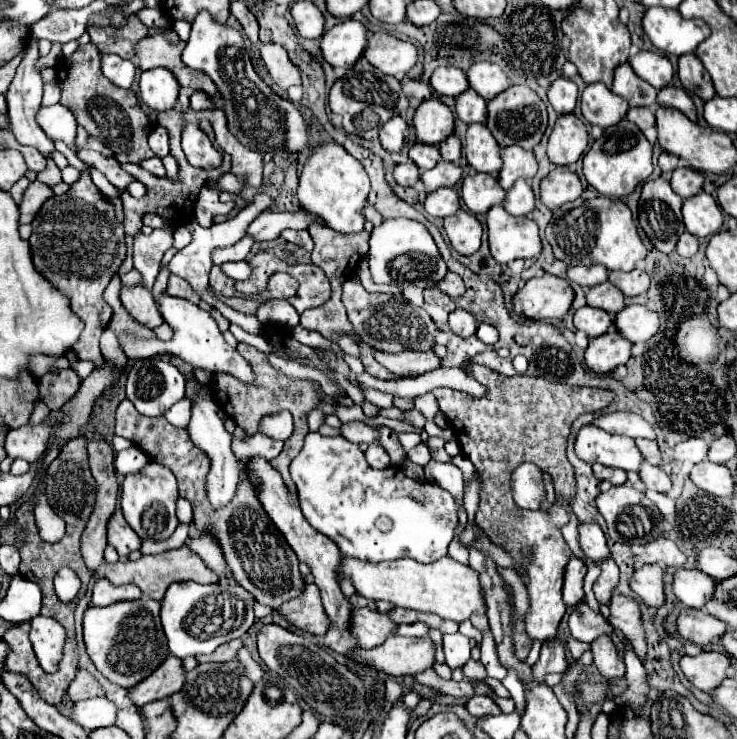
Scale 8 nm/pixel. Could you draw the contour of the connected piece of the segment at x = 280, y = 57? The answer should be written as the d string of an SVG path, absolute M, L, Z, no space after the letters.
M262 43L260 57L266 63L266 69L270 77L276 81L276 85L280 85L282 89L288 89L290 85L300 85L300 73L296 65L288 59L288 53L282 45Z

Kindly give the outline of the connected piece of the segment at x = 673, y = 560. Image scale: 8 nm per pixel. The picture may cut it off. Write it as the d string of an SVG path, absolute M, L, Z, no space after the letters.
M656 537L642 545L642 553L634 557L634 568L639 569L645 564L656 564L660 567L682 567L686 563L686 555L680 553L674 541Z

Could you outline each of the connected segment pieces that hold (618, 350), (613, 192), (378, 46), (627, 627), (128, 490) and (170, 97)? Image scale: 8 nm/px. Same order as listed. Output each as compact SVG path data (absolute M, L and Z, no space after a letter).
M610 327L608 333L590 339L584 361L594 373L610 373L614 367L628 363L630 347L632 343L622 337L614 327Z
M622 119L618 125L608 127L604 135L592 143L582 163L586 181L600 195L608 199L622 199L628 197L638 187L638 183L646 181L652 173L652 145L642 135L642 131L636 129L636 125L632 125L628 119Z
M376 31L368 39L364 57L372 67L384 75L406 75L416 63L416 47L408 41L400 41L386 31Z
M614 591L608 607L610 607L608 623L630 641L630 645L634 647L634 653L642 659L646 655L646 639L644 639L644 629L640 625L638 603Z
M150 461L140 473L134 473L132 477L124 477L122 481L122 493L120 493L122 513L140 539L164 541L174 533L174 529L178 527L178 519L174 511L176 499L178 499L176 477L172 475L170 469L164 469L154 461Z
M168 69L142 71L140 75L140 97L154 111L168 111L174 107L178 97L178 81Z

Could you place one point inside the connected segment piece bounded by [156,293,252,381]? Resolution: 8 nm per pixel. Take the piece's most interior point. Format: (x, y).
(197, 340)

